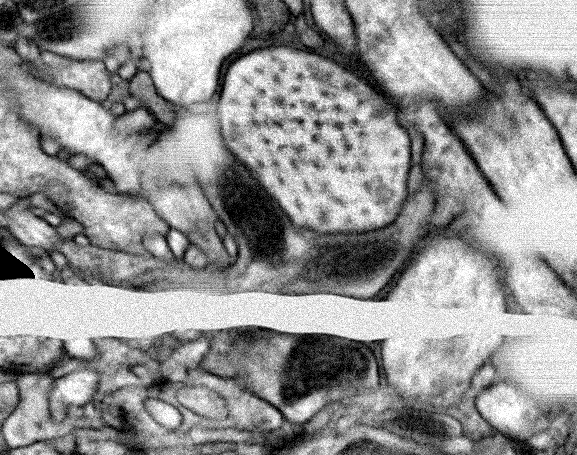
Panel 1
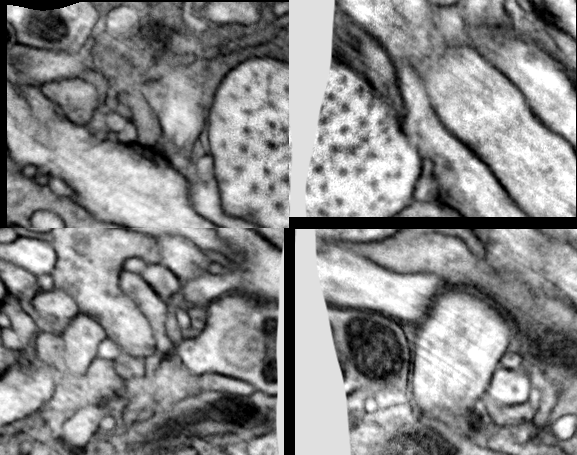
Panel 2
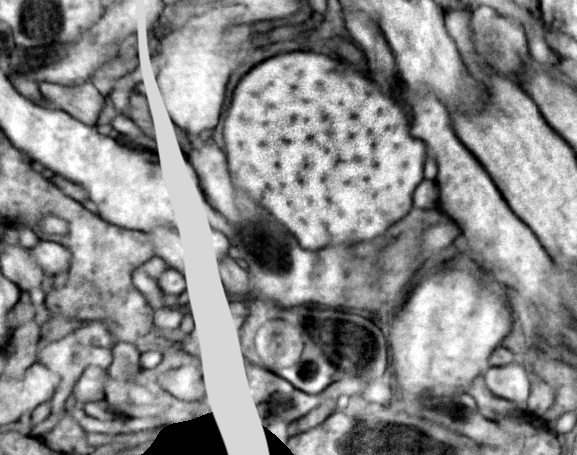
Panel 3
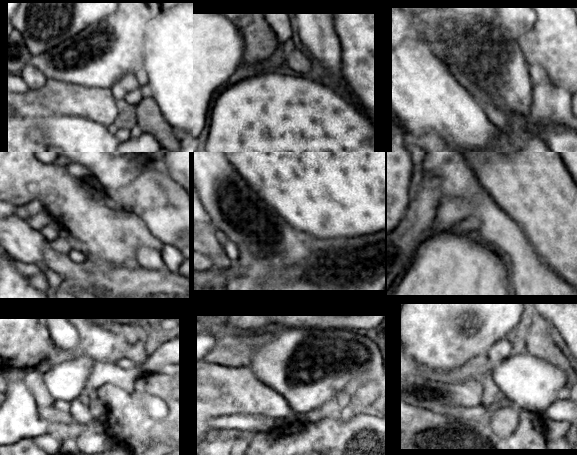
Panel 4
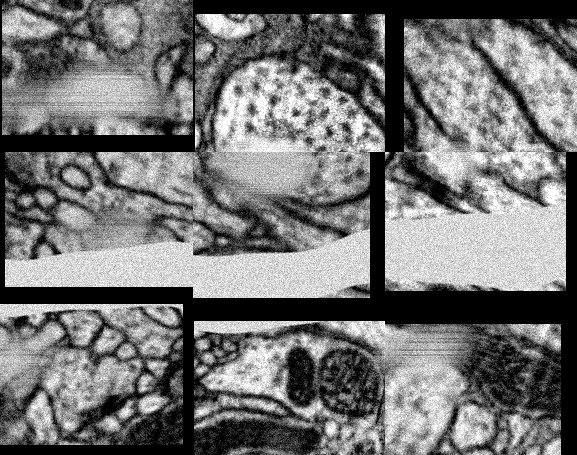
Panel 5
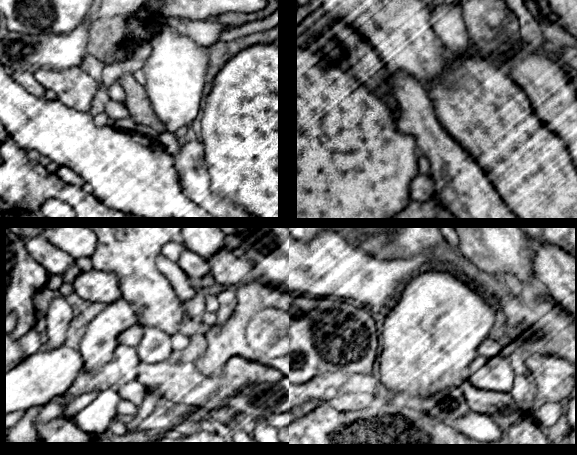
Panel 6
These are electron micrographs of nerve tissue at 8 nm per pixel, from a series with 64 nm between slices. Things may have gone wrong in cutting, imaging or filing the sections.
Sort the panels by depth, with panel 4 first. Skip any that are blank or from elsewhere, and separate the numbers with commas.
4, 1, 3, 6, 2, 5

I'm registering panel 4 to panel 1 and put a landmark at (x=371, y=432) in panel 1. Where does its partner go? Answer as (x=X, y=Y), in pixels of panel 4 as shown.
(x=376, y=422)

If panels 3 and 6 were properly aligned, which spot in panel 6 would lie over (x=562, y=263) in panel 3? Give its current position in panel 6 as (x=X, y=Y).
(x=549, y=253)

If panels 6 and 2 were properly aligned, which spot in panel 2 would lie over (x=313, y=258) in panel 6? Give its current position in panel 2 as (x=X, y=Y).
(x=335, y=271)

